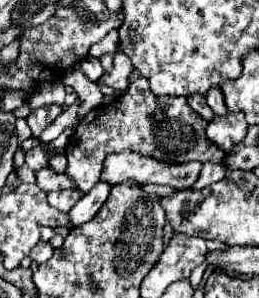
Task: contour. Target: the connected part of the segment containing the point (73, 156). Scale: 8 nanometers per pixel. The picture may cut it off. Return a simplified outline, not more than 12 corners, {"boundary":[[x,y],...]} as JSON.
{"boundary":[[138,78],[92,108],[66,146],[78,190],[104,158],[132,150],[168,164],[220,162],[186,98]]}

